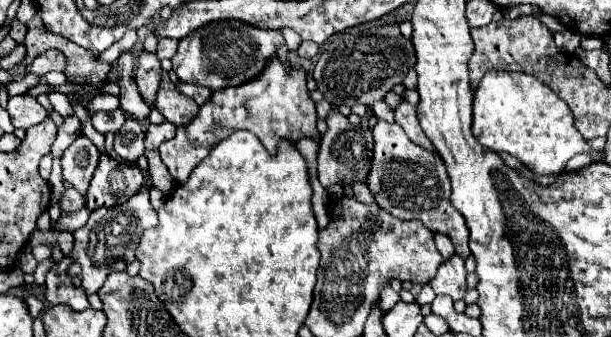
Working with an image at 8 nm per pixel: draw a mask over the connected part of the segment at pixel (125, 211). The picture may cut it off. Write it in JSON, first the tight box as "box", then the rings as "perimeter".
{"box":[68,188,158,294],"perimeter":[[[144,188],[132,196],[128,202],[116,208],[98,208],[90,214],[90,220],[80,230],[74,230],[74,248],[68,254],[82,266],[82,288],[86,294],[94,294],[102,288],[104,278],[110,272],[122,272],[134,260],[134,248],[140,242],[140,236],[146,228],[156,226],[158,216],[150,204],[150,188]]]}

